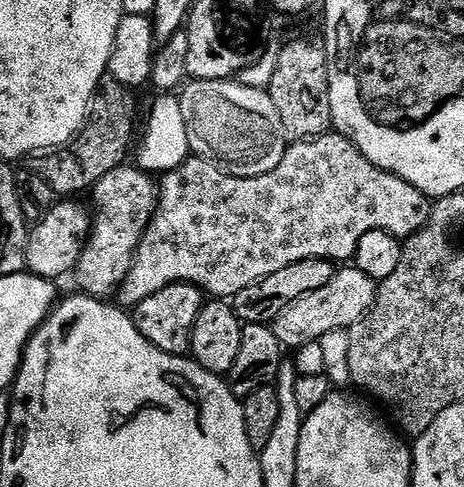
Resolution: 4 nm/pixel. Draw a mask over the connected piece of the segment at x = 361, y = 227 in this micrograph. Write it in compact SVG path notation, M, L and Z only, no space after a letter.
M327 132L314 138L307 138L304 141L293 141L291 145L284 150L282 160L278 168L266 172L257 178L236 178L232 174L225 174L219 166L212 165L211 162L205 162L204 159L195 156L189 157L187 162L182 163L178 168L168 171L159 179L160 195L155 195L154 206L156 202L156 211L152 214L152 219L147 219L142 233L132 251L132 256L128 264L128 269L118 287L119 305L124 308L134 308L146 296L154 296L154 292L162 292L171 282L185 282L191 286L196 286L203 290L205 295L211 296L216 300L231 300L242 288L250 288L262 276L270 276L270 272L279 272L281 268L287 268L290 264L298 264L298 260L310 260L311 258L326 258L336 264L344 262L353 257L356 253L356 245L366 232L386 232L392 234L398 240L407 240L411 234L416 234L426 224L428 211L430 209L430 199L427 194L423 194L418 188L414 188L406 180L378 168L358 147L345 138L342 134Z

